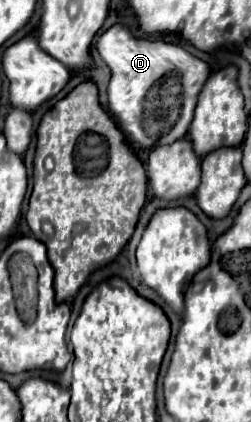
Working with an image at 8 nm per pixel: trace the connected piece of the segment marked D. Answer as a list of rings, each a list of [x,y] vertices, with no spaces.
[[[115,25],[109,31],[105,31],[99,37],[99,41],[97,41],[97,51],[99,51],[101,59],[111,69],[109,107],[107,107],[109,109],[109,115],[119,125],[119,129],[125,133],[125,137],[127,137],[129,143],[135,143],[135,145],[139,145],[143,149],[155,147],[153,139],[145,135],[143,125],[141,125],[141,121],[143,121],[143,101],[145,101],[147,91],[155,85],[155,81],[159,81],[161,77],[165,77],[169,73],[175,73],[181,79],[181,85],[183,85],[183,107],[181,107],[179,121],[167,133],[167,143],[173,143],[175,139],[183,139],[187,135],[189,125],[191,125],[191,119],[193,119],[197,95],[199,95],[203,83],[209,77],[209,67],[207,67],[205,61],[193,57],[183,47],[173,45],[173,43],[135,39],[123,25]]]

